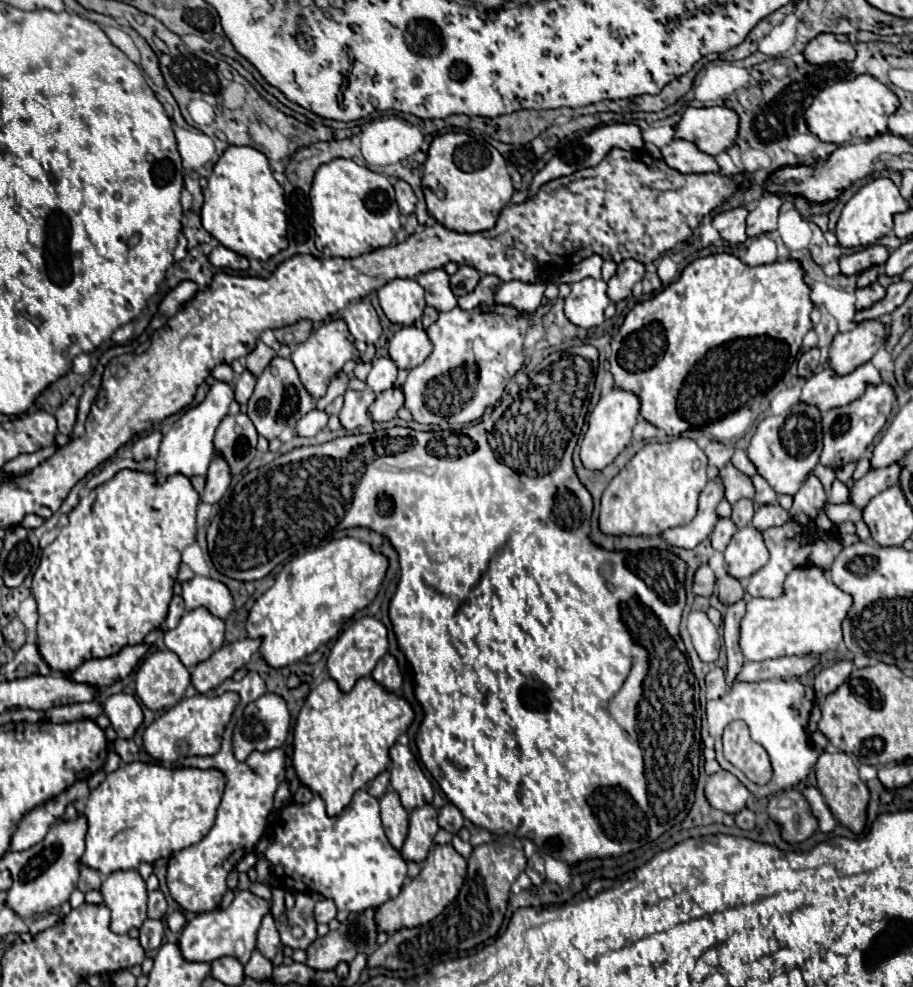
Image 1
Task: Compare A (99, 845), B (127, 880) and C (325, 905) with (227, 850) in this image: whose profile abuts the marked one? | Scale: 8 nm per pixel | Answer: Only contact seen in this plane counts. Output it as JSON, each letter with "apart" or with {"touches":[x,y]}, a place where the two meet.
{"A":{"touches":[217,806]},"B":"apart","C":"apart"}

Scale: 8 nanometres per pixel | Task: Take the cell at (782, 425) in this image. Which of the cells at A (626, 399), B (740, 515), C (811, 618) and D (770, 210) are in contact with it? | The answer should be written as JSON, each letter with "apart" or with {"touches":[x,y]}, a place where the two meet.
{"A":"apart","B":"apart","C":"apart","D":"apart"}

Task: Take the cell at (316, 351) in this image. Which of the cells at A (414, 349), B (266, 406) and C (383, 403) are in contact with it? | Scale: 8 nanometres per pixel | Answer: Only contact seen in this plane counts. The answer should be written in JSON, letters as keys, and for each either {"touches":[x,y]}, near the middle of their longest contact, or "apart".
{"A":"apart","B":{"touches":[300,379]},"C":"apart"}

